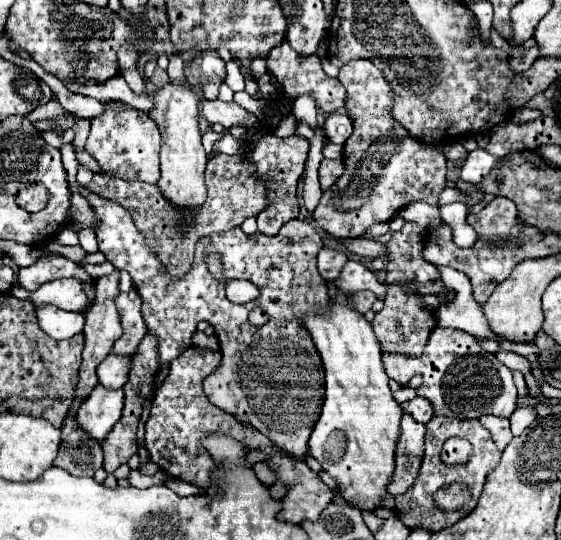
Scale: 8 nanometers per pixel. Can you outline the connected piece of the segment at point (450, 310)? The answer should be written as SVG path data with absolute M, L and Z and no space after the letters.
M438 268L442 274L442 280L446 286L458 286L458 294L454 302L442 304L436 314L438 314L438 326L440 328L460 328L468 334L472 334L476 340L499 340L490 326L486 326L486 316L480 312L480 304L474 302L472 298L472 284L470 280L452 268Z

